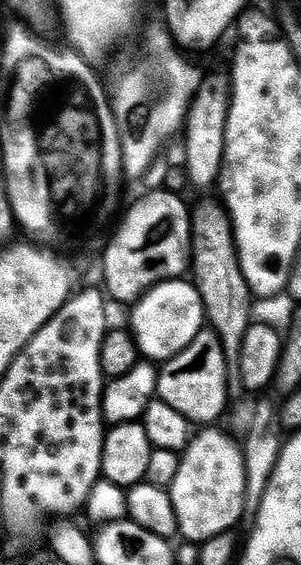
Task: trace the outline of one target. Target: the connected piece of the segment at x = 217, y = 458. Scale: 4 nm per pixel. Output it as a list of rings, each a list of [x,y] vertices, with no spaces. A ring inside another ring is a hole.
[[[208,426],[197,431],[189,440],[184,449],[178,475],[174,477],[171,486],[172,501],[174,502],[174,514],[178,514],[179,535],[185,541],[201,545],[205,540],[214,538],[223,532],[231,532],[237,526],[239,520],[245,519],[244,499],[246,498],[246,466],[244,465],[244,449],[236,444],[224,432],[219,432],[219,427]]]

